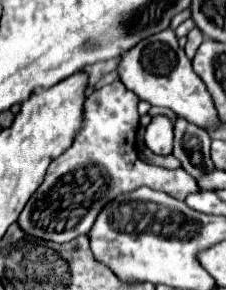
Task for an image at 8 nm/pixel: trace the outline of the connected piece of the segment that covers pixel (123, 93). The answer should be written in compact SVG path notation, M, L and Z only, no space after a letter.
M121 81L103 85L85 101L85 125L75 137L73 145L61 153L51 165L45 181L33 193L19 215L19 225L25 233L65 243L89 233L101 209L123 193L131 193L143 185L169 193L185 201L187 195L201 191L197 181L185 169L165 169L145 163L135 149L135 133L139 127L137 113L139 97Z

